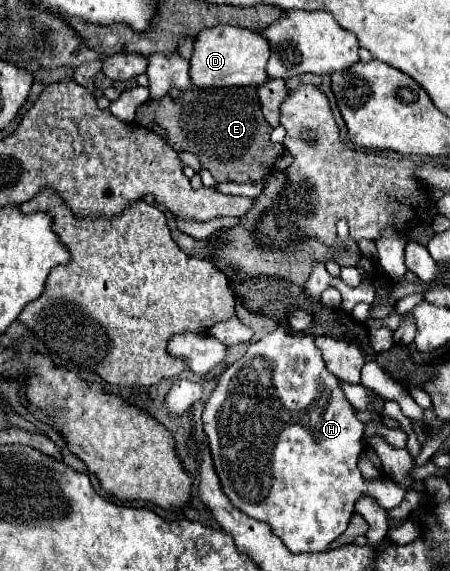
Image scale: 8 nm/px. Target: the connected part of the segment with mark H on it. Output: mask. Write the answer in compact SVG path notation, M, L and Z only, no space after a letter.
M295 311L289 315L289 325L297 331L295 335L287 327L279 325L275 331L249 345L245 357L229 365L219 375L219 385L203 411L203 429L209 439L209 449L223 493L235 507L239 507L241 513L269 523L271 531L291 553L327 551L329 545L347 529L353 505L361 493L371 495L385 511L401 505L407 493L385 475L371 483L363 481L361 471L357 469L357 459L363 451L359 443L363 423L355 417L351 403L343 397L337 379L327 371L325 361L313 343L315 337L299 333L305 331L311 321L311 313Z

